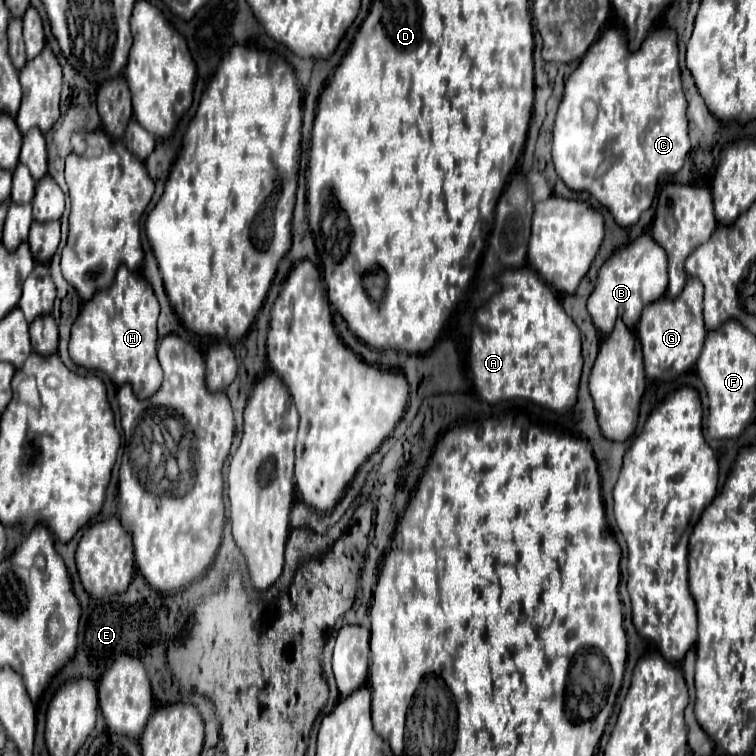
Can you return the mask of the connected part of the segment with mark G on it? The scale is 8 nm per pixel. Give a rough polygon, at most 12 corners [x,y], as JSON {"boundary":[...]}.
{"boundary":[[700,280],[644,308],[650,380],[694,368],[706,338]]}

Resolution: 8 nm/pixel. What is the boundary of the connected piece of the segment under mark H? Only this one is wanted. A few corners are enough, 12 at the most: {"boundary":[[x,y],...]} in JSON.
{"boundary":[[138,274],[84,304],[70,358],[158,392],[158,300]]}

